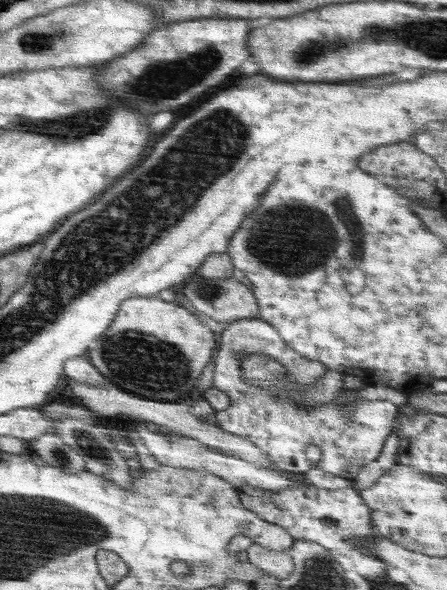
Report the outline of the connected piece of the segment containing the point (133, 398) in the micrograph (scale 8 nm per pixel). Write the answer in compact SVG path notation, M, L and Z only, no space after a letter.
M66 377L68 387L70 387L70 393L74 395L74 401L86 409L90 409L92 413L96 415L102 415L102 417L120 417L120 415L130 415L130 417L136 417L138 423L143 421L151 421L156 425L163 425L167 430L177 432L182 437L188 437L200 441L200 443L209 445L214 449L220 450L222 453L232 454L238 458L242 458L248 462L258 464L259 467L277 467L274 461L270 461L266 457L266 453L260 451L258 447L254 447L253 443L246 441L244 437L238 437L238 435L228 433L217 425L212 425L202 422L198 418L194 418L188 413L188 401L186 402L166 402L166 401L152 401L152 399L144 399L140 395L132 395L132 393L126 393L126 391L120 391L118 387L108 384L98 384L98 386L92 386L92 384L79 383L74 379Z

